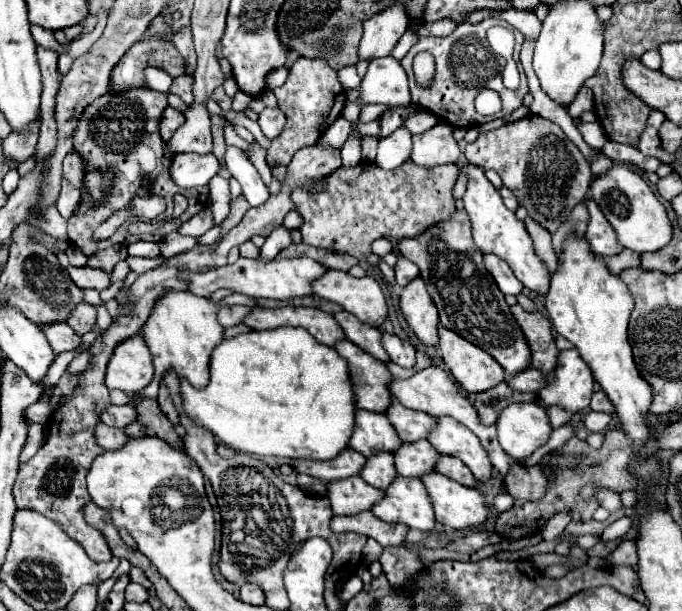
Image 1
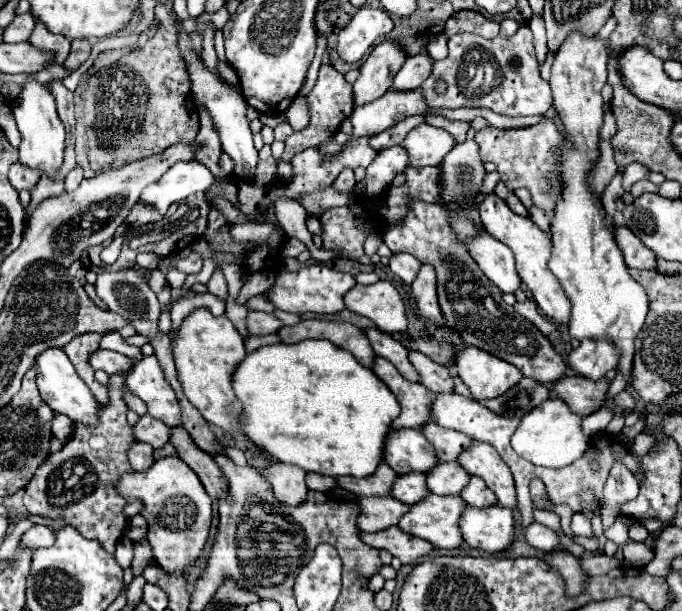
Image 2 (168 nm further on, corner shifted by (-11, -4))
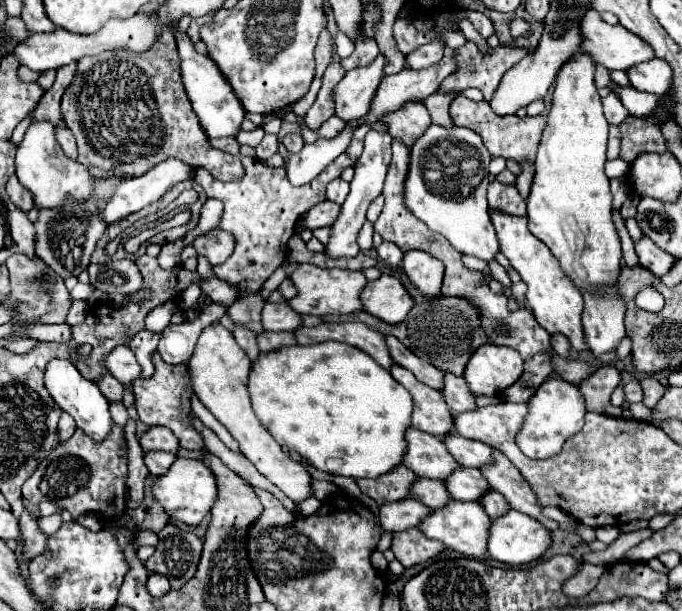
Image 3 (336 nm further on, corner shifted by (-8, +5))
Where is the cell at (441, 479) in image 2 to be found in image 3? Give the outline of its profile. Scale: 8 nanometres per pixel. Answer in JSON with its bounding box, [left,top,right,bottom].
[445,468,491,502]

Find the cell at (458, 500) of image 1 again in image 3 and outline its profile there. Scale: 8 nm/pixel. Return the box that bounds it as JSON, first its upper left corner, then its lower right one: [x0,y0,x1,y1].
[489,510,553,566]

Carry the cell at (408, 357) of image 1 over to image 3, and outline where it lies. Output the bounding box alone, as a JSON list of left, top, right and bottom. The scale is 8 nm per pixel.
[443,372,475,414]

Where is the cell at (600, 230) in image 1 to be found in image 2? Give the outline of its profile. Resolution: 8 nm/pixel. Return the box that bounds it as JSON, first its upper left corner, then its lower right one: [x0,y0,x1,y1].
[614,227,656,269]

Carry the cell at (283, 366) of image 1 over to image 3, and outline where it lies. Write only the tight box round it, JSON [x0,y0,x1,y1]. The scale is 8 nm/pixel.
[249,342,413,478]

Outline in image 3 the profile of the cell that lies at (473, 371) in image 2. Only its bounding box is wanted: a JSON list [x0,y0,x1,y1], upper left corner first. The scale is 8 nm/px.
[465,344,523,396]

